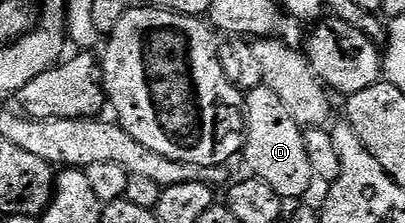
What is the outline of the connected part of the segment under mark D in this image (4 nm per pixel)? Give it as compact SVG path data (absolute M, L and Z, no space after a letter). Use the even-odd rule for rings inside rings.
M259 86L254 91L248 92L243 99L243 114L245 116L245 142L243 144L243 160L250 167L252 178L267 181L267 185L271 185L271 189L275 189L275 193L279 193L279 197L283 201L289 199L301 199L309 191L309 186L314 186L315 180L311 173L311 165L307 162L307 149L305 148L305 131L295 121L295 117L291 117L291 113L287 113L283 101L279 101L276 93L271 93L271 89Z

